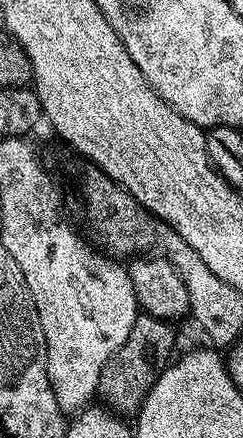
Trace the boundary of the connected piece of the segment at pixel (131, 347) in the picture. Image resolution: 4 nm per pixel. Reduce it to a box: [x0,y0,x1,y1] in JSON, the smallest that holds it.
[97,314,177,418]

